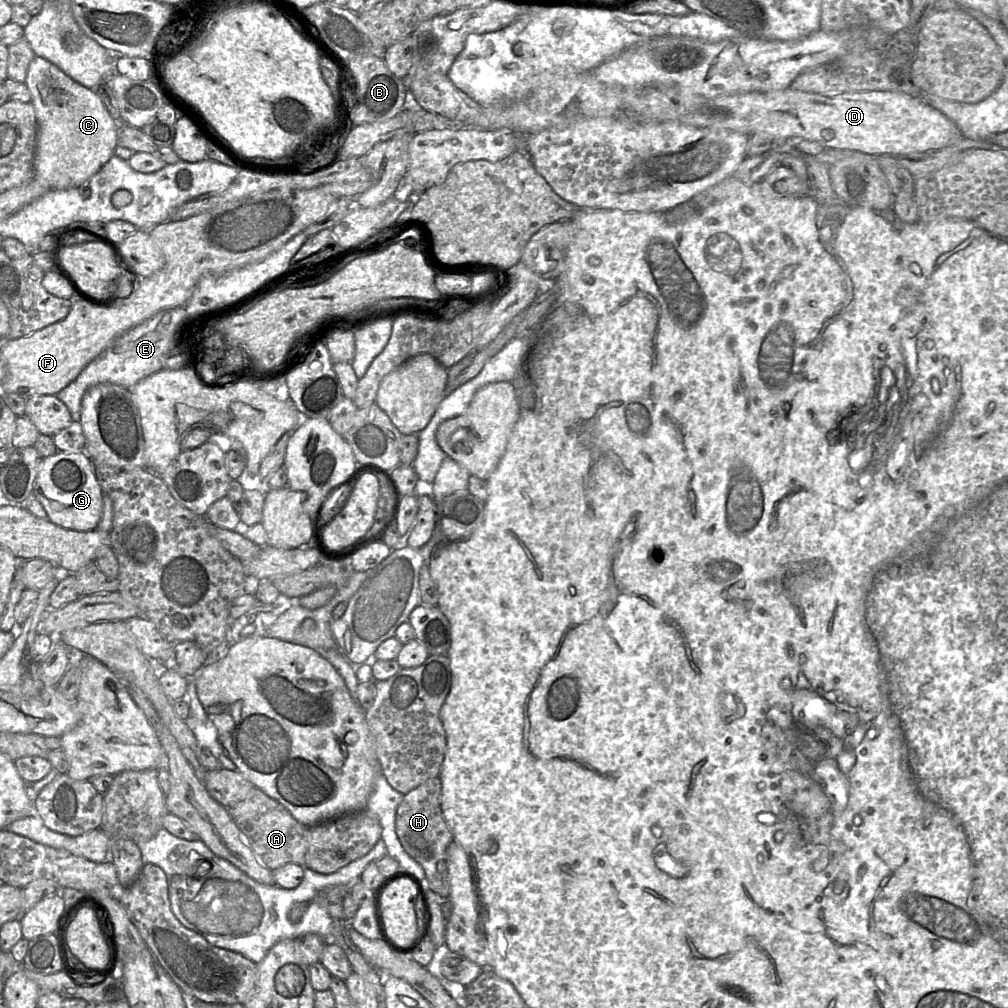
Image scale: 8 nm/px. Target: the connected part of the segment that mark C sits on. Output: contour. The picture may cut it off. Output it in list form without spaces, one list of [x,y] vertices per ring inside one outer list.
[[[35,56],[24,82],[30,93],[38,124],[34,157],[34,178],[51,190],[79,187],[114,155],[118,126],[101,98],[52,62]]]

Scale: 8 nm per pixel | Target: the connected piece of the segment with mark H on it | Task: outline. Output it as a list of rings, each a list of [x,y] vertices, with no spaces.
[[[437,776],[405,794],[396,811],[395,830],[405,852],[423,868],[424,884],[440,897],[442,916],[446,926],[452,912],[449,900],[447,850],[453,836],[442,814],[441,788],[441,781]]]

